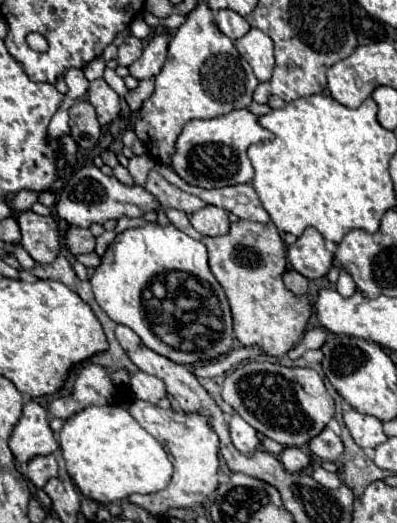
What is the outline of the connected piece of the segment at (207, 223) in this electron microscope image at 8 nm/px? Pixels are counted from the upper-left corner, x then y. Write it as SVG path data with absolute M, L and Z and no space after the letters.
M204 206L202 210L194 212L190 216L190 224L204 236L220 236L228 234L230 220L226 210L220 210L216 206Z

